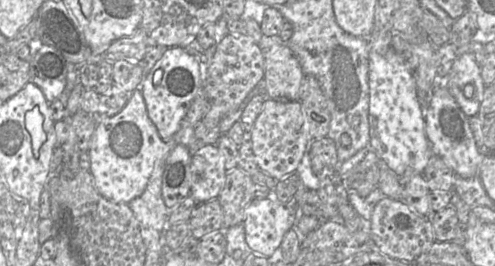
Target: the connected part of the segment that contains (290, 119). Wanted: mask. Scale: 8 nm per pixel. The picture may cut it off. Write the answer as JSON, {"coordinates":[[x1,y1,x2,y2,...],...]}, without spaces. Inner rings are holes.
{"coordinates":[[266,99,250,132,252,150,259,169,277,181,296,173,309,136,308,123,299,101]]}

